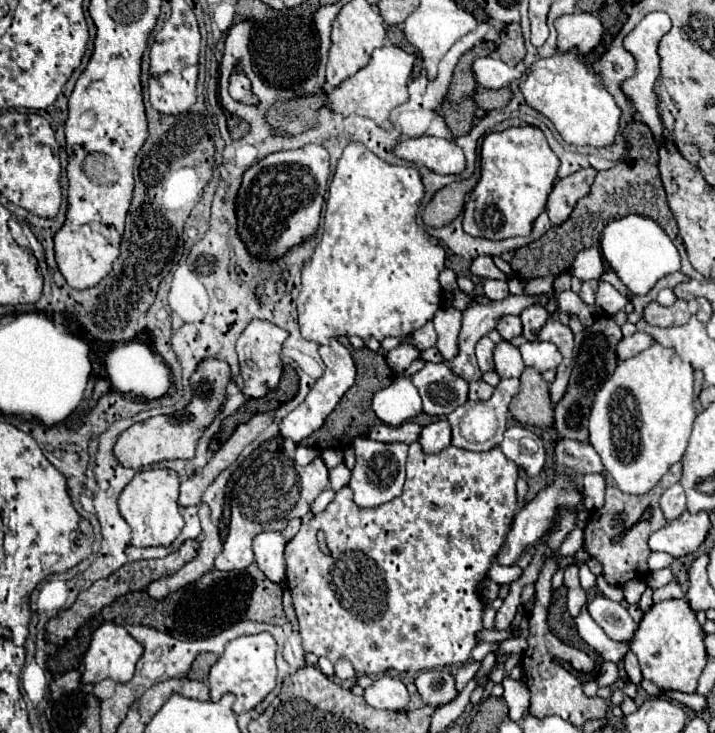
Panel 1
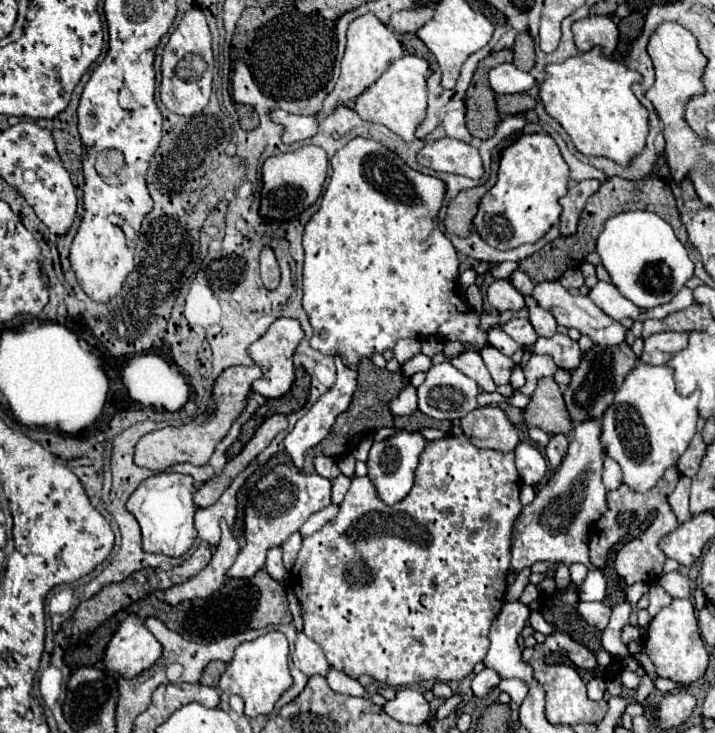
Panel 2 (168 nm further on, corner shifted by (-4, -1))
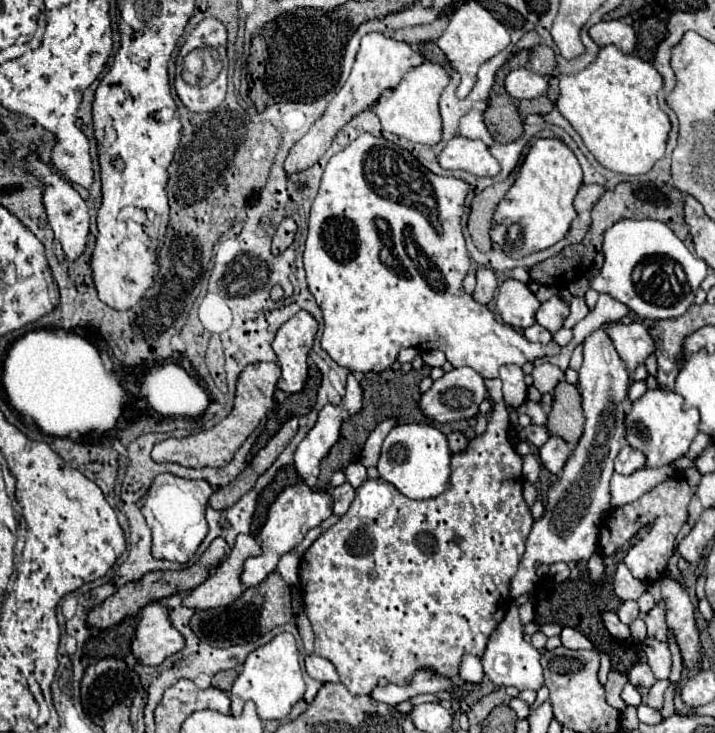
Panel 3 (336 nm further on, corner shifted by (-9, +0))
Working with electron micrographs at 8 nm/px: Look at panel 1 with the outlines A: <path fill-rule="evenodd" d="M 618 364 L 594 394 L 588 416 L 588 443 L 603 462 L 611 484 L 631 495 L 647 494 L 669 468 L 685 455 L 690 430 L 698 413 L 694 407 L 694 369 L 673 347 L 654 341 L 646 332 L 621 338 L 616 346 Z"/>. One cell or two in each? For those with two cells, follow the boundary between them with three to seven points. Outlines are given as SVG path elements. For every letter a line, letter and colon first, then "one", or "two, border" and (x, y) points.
A: two, border (654, 341), (631, 357), (618, 361)

